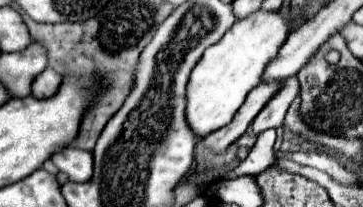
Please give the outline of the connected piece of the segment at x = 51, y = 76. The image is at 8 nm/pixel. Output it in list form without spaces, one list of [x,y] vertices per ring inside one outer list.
[[[45,69],[45,71],[39,73],[37,79],[33,81],[33,85],[31,85],[31,93],[33,93],[35,99],[49,99],[53,93],[57,93],[61,81],[63,81],[63,79],[61,79],[55,71]]]

